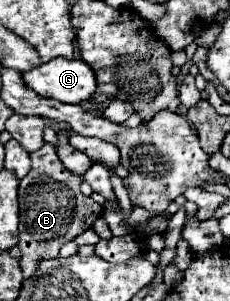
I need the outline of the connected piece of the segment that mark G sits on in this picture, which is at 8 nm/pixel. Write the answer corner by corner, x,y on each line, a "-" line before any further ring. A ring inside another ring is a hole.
55,57
23,73
23,81
41,97
77,105
91,101
97,89
95,73
85,61
63,57

